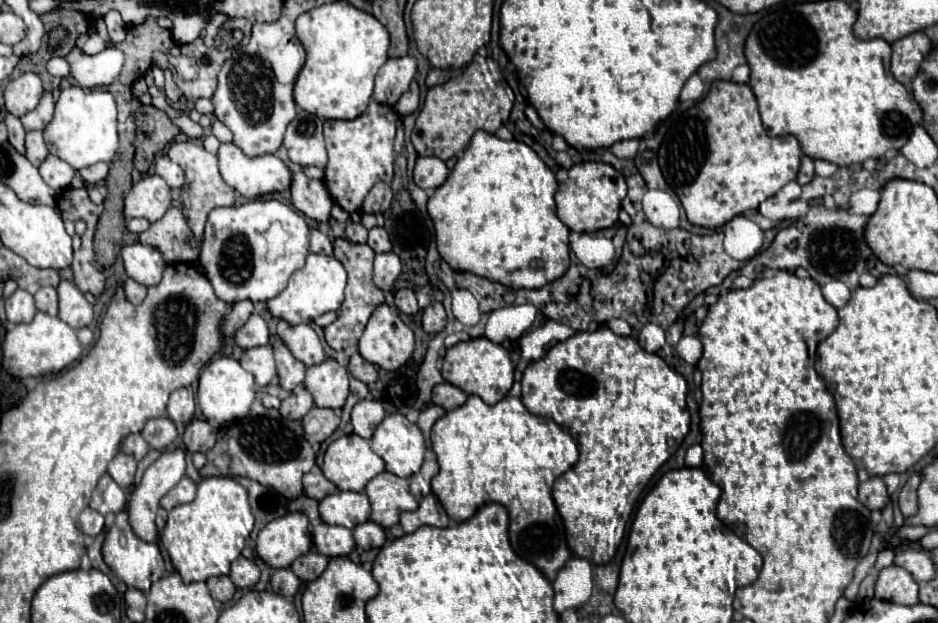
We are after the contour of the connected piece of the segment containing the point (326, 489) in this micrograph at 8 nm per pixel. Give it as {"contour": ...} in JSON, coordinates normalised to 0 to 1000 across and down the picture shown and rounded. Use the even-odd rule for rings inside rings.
{"contour":[[[336,751],[323,764],[323,783],[325,783],[325,793],[336,803],[344,803],[346,796],[359,790],[359,780],[355,774],[351,774],[340,751]]]}

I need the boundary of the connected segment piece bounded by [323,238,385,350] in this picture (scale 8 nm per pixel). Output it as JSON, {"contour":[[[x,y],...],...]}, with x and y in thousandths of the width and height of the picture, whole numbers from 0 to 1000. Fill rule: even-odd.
{"contour":[[[357,382],[355,388],[355,398],[357,398],[357,414],[368,427],[370,440],[372,440],[372,449],[370,449],[370,462],[368,462],[368,482],[364,488],[364,498],[359,501],[359,514],[353,517],[351,523],[344,526],[346,533],[346,546],[349,552],[355,559],[355,562],[368,562],[376,552],[383,549],[387,530],[389,530],[389,520],[396,507],[396,501],[410,485],[410,475],[408,469],[400,459],[396,440],[398,440],[398,414],[400,414],[400,404],[391,395],[391,392],[378,392],[378,388],[372,388],[368,382]]]}

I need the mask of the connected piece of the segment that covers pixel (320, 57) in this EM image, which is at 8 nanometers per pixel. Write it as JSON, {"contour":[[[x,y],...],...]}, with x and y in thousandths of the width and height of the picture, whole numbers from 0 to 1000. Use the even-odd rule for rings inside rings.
{"contour":[[[355,3],[321,22],[314,45],[327,83],[327,100],[314,132],[314,167],[344,193],[378,193],[385,186],[396,161],[400,119],[413,96],[415,55],[410,42],[370,3]]]}

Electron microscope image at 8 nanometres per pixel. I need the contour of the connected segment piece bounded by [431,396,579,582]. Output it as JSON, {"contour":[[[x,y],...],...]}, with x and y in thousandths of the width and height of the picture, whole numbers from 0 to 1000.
{"contour":[[[500,636],[494,652],[477,661],[464,677],[459,693],[459,713],[468,742],[468,761],[459,770],[459,787],[477,819],[479,831],[483,831],[485,838],[496,838],[509,822],[509,815],[517,812],[519,806],[536,809],[545,828],[543,860],[547,883],[558,899],[572,909],[590,934],[594,918],[609,896],[609,886],[604,880],[602,851],[594,848],[594,815],[587,787],[592,767],[613,748],[617,735],[613,706],[604,693],[600,693],[590,674],[579,677],[579,671],[564,665],[553,639],[541,636],[528,652],[519,652],[511,636]]]}

